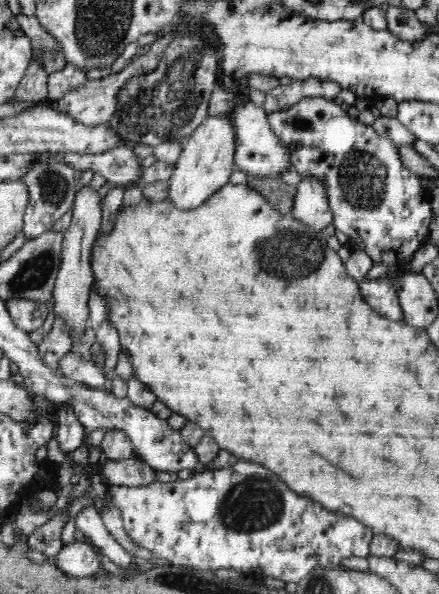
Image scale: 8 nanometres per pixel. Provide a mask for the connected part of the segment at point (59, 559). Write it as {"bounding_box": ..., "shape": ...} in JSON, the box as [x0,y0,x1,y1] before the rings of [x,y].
{"bounding_box":[54,541,102,577],"shape":[[[84,541],[64,544],[54,556],[54,565],[66,575],[73,577],[95,576],[102,571],[102,563],[94,550]]]}

